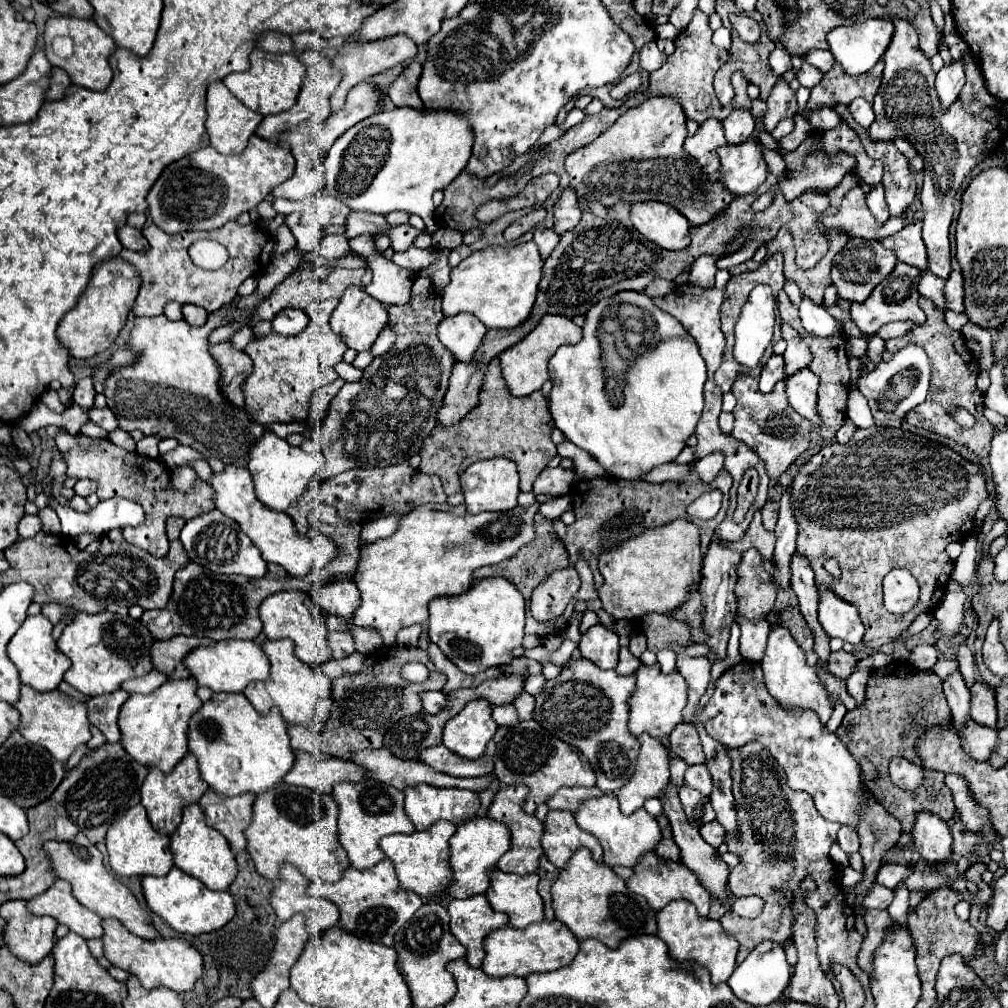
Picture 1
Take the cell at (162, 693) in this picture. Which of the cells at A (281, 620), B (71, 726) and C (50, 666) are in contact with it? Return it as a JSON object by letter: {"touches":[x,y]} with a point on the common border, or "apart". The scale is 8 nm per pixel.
{"A":"apart","B":"apart","C":"apart"}

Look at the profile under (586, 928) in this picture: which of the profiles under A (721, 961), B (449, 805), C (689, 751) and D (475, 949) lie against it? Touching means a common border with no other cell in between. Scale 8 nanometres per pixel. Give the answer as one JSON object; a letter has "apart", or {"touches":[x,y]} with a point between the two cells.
{"A":{"touches":[656,922]},"B":"apart","C":"apart","D":"apart"}

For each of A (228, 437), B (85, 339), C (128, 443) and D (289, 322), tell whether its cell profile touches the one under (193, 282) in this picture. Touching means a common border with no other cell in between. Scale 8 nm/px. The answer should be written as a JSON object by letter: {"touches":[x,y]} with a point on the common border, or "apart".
{"A":{"touches":[150,316]},"B":{"touches":[134,301]},"C":"apart","D":"apart"}

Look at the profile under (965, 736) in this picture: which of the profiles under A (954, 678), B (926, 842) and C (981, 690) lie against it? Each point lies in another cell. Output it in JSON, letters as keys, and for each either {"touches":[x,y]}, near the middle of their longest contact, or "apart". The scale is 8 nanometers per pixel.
{"A":{"touches":[962,724]},"B":"apart","C":{"touches":[982,724]}}

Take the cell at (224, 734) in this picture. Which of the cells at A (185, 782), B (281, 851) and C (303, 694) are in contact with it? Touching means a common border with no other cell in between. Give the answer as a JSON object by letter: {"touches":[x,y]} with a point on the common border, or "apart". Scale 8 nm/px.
{"A":{"touches":[199,769]},"B":{"touches":[268,788]},"C":{"touches":[262,712]}}

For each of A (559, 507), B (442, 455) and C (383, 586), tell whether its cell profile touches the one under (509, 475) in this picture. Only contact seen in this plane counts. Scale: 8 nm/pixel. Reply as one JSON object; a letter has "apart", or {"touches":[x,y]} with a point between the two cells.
{"A":"apart","B":{"touches":[493,458]},"C":{"touches":[487,511]}}

